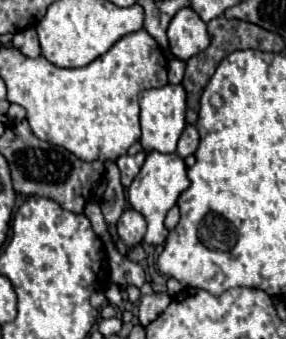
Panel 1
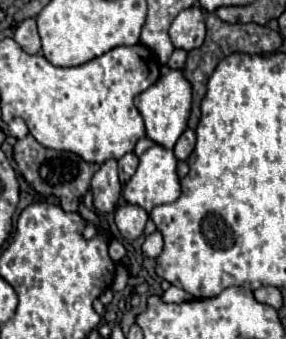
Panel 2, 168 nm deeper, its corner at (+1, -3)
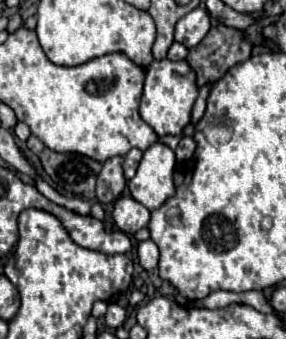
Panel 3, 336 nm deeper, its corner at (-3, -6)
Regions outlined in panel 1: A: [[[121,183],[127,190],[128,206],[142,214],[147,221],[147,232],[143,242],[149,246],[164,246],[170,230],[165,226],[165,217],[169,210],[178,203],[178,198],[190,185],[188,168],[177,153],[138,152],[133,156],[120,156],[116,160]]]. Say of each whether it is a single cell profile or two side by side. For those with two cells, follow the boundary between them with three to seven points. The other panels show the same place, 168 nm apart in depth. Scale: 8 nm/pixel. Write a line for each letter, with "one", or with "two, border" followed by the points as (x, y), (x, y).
A: two, border (146, 153), (144, 162), (127, 190)

